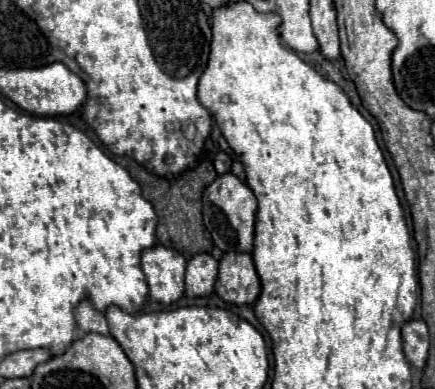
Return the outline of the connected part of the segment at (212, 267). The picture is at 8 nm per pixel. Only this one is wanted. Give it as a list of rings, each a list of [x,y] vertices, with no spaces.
[[[196,254],[186,264],[186,296],[208,296],[214,290],[218,262],[210,254]]]

